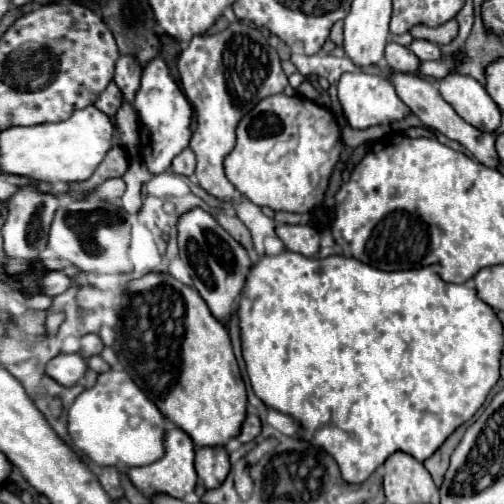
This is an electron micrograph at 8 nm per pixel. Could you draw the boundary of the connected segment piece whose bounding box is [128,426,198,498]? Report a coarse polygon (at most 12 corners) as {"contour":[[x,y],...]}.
{"contour":[[168,426],[166,454],[130,468],[148,498],[194,492],[194,446],[182,428]]}

